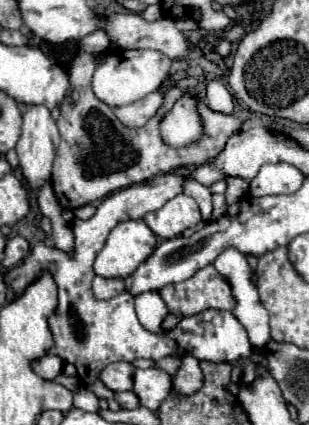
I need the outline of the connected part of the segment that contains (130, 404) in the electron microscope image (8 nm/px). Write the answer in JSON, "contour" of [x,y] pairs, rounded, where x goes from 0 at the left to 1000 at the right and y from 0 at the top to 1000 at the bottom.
{"contour":[[[369,922],[369,936],[375,936],[375,946],[395,960],[440,960],[440,955],[453,955],[440,927],[427,927],[427,922]]]}

